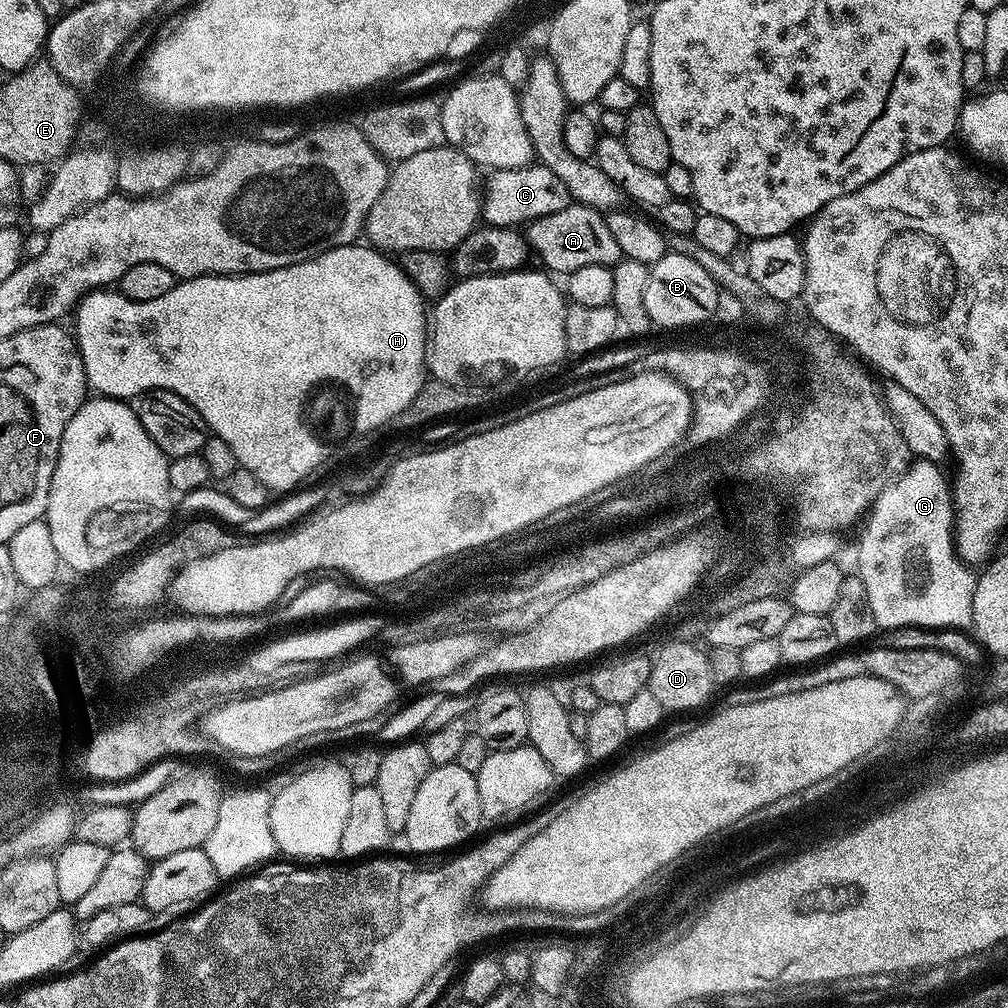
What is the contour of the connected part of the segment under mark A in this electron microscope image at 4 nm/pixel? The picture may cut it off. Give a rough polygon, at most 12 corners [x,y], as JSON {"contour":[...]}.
{"contour":[[575,202],[528,223],[552,274],[622,258],[605,213]]}

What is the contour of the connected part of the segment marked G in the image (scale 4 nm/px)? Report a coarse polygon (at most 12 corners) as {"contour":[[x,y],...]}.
{"contour":[[913,461],[865,519],[879,629],[972,625],[954,496]]}

